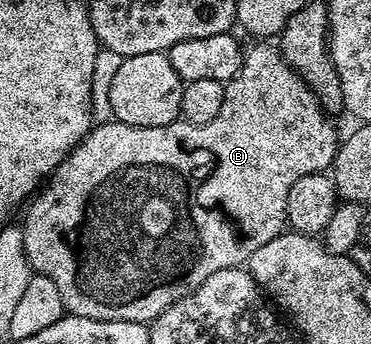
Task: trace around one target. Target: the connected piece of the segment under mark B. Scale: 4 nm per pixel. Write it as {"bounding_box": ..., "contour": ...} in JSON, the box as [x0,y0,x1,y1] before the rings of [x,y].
{"bounding_box":[21,42,341,324],"contour":[[[267,42],[256,44],[259,44],[256,48],[246,49],[239,73],[226,81],[225,103],[221,106],[221,114],[217,114],[213,122],[190,124],[188,120],[180,118],[173,124],[148,128],[129,126],[114,118],[96,123],[82,142],[72,148],[70,154],[55,167],[41,191],[30,201],[32,204],[27,212],[27,221],[21,224],[23,253],[27,256],[32,273],[53,278],[61,294],[63,307],[70,315],[94,320],[128,320],[138,324],[157,319],[164,310],[173,306],[173,302],[197,290],[197,286],[201,286],[209,274],[246,265],[251,255],[265,246],[265,242],[277,238],[284,231],[287,224],[287,199],[293,182],[297,182],[297,178],[305,178],[305,174],[327,172],[334,165],[335,153],[341,143],[341,136],[335,133],[336,121],[324,112],[307,83],[287,65],[278,47],[271,45],[270,48]]]}

